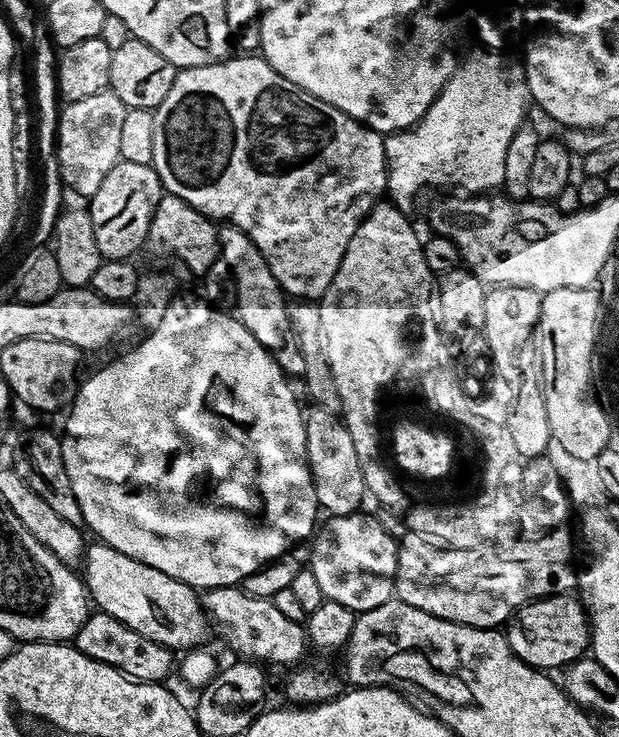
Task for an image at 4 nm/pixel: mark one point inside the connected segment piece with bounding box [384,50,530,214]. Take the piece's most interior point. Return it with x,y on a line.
461,141

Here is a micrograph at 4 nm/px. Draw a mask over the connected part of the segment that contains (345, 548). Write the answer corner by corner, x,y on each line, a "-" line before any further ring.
359,511
349,516
328,516
310,544
310,567
314,578
318,578
318,586
322,586
324,599
338,602
357,614
393,599
396,587
397,537
391,536
375,515
364,515

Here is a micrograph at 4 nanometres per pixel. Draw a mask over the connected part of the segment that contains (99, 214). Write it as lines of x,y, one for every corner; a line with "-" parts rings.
121,160
119,164
113,166
110,174
106,174
106,178
102,178
102,186
98,186
98,190
90,197
87,209
90,222
94,226
94,242
98,242
98,250
104,260
127,260
132,256
131,252
138,251
142,246
145,247
148,227
161,195
162,185
151,164

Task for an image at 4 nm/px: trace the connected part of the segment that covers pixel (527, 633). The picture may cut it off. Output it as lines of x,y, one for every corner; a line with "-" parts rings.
557,594
525,604
507,625
506,635
510,650
522,662
541,670
560,670
589,651
590,621
583,603
575,595

